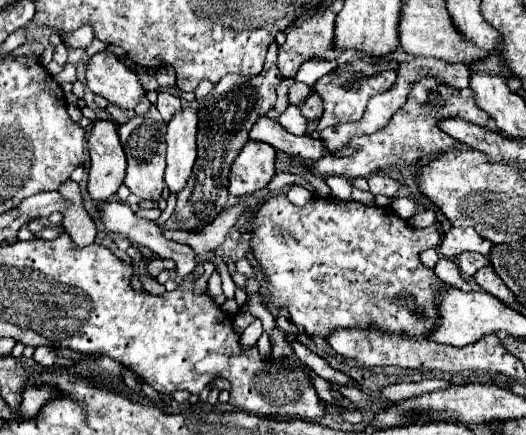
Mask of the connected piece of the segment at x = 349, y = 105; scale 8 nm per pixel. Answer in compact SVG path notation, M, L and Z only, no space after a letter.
M381 71L379 75L363 75L363 73L343 73L343 75L333 75L327 73L321 79L315 81L315 85L311 87L311 93L317 93L323 101L323 117L319 121L319 131L337 123L351 123L351 121L359 121L363 117L365 105L367 101L377 95L383 93L385 89L389 89L389 85L393 85L395 81L395 71Z

